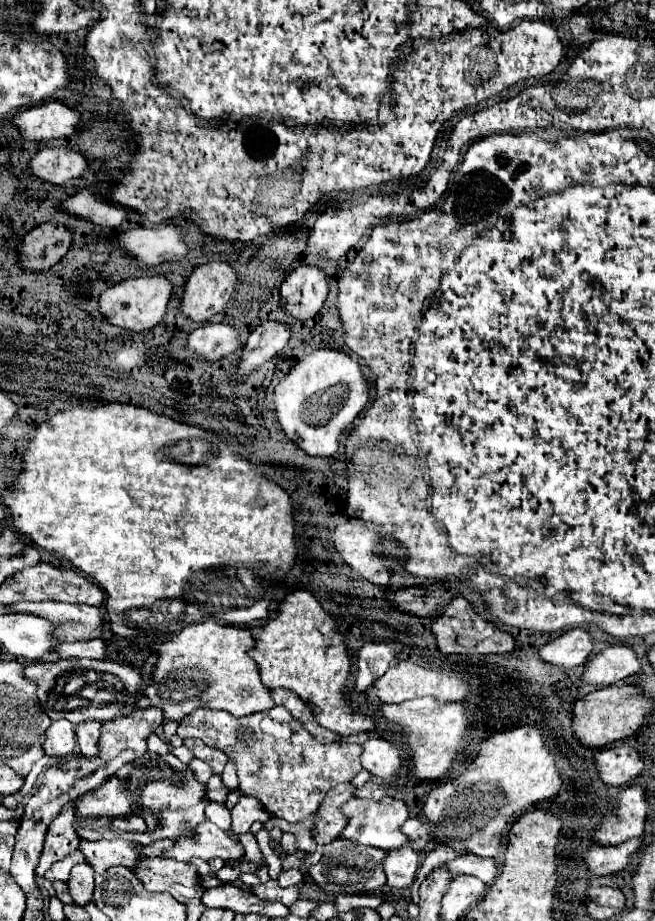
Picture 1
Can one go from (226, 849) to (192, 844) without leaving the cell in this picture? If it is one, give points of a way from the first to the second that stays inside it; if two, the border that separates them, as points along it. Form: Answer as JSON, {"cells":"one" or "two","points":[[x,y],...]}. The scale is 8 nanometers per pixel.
{"cells":"one","points":[[209,849]]}

